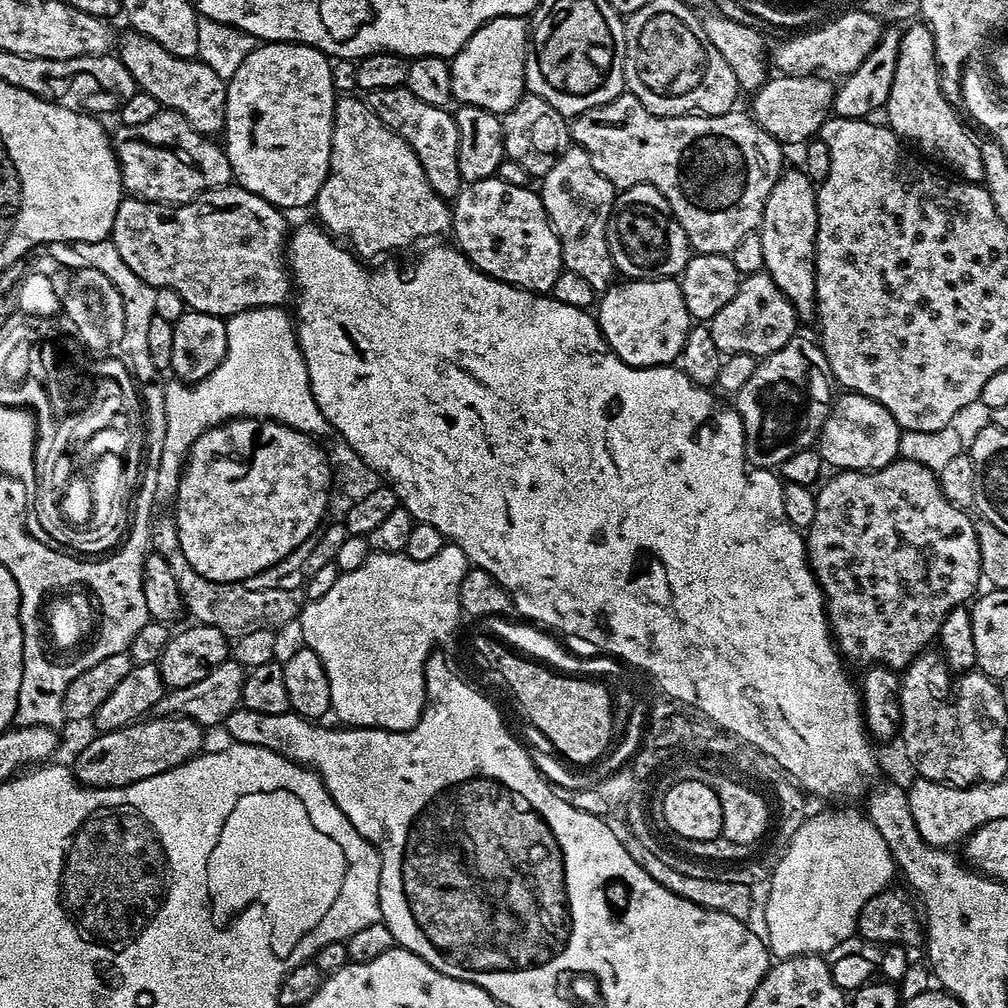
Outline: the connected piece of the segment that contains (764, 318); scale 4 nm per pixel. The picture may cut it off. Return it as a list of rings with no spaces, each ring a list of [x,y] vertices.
[[[755,272],[741,279],[738,286],[738,294],[714,314],[710,321],[710,327],[714,334],[714,346],[724,355],[750,354],[757,358],[775,356],[782,346],[786,346],[797,335],[796,324],[798,317],[794,306],[774,286],[774,278],[770,278],[767,272]]]

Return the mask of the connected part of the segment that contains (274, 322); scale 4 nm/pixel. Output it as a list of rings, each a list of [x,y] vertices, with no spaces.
[[[279,307],[275,308],[251,308],[249,312],[239,312],[237,316],[227,317],[226,323],[228,329],[226,330],[226,338],[228,339],[228,353],[223,362],[218,366],[218,370],[214,370],[214,374],[210,374],[206,379],[200,380],[196,384],[186,384],[183,380],[173,379],[172,384],[165,383],[163,385],[165,396],[165,413],[166,413],[166,436],[162,443],[162,454],[160,464],[157,466],[158,484],[161,489],[168,488],[168,490],[175,490],[180,484],[180,473],[184,471],[184,465],[188,458],[188,452],[192,448],[192,444],[204,431],[208,428],[215,428],[216,425],[224,423],[225,420],[233,418],[267,418],[269,420],[276,420],[279,424],[285,424],[291,428],[297,428],[299,432],[306,432],[313,438],[321,438],[320,436],[329,435],[330,429],[328,427],[328,420],[322,414],[322,410],[318,410],[318,402],[314,402],[314,394],[312,387],[308,381],[308,371],[306,370],[306,362],[304,355],[300,352],[300,344],[296,340],[294,331],[294,320],[291,315],[288,316]]]

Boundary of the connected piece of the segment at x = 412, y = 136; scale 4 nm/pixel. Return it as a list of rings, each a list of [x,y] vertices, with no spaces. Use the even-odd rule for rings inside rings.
[[[406,86],[374,90],[367,93],[366,101],[388,130],[398,133],[410,146],[410,150],[414,150],[433,190],[445,198],[459,196],[465,180],[459,170],[460,134],[455,115],[447,107],[439,108],[430,102],[422,102],[422,98],[418,98],[418,94]]]

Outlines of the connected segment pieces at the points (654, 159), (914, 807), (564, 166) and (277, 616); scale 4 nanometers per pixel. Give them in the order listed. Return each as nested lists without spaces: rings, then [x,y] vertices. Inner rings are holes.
[[[625,94],[614,98],[609,104],[603,104],[600,108],[591,108],[586,110],[582,117],[583,123],[601,124],[608,131],[608,136],[612,140],[616,140],[616,144],[620,147],[621,156],[617,158],[616,164],[620,168],[624,168],[625,181],[635,182],[638,184],[649,184],[659,190],[668,200],[673,212],[677,213],[681,221],[686,222],[687,227],[691,229],[690,244],[697,253],[714,252],[717,254],[730,254],[734,250],[734,246],[738,246],[738,242],[742,242],[742,238],[746,238],[746,234],[757,231],[760,227],[760,219],[764,213],[766,206],[766,198],[770,194],[770,190],[776,185],[777,179],[782,171],[780,165],[780,151],[782,145],[779,140],[775,140],[773,136],[763,132],[760,127],[755,124],[747,111],[733,110],[722,114],[721,116],[655,116],[646,110],[646,106],[638,97]]]
[[[913,779],[912,788],[907,789],[908,805],[912,811],[914,822],[918,826],[918,834],[922,834],[922,838],[927,844],[931,844],[933,848],[947,849],[948,844],[952,844],[955,840],[963,841],[965,838],[976,832],[983,824],[988,823],[990,813],[988,813],[988,792],[989,785],[979,783],[970,788],[953,788],[950,784],[936,784],[932,780]]]
[[[575,146],[560,153],[556,165],[542,177],[539,184],[540,201],[556,235],[560,237],[564,268],[578,274],[578,278],[586,278],[593,292],[603,293],[613,283],[612,276],[617,275],[608,249],[608,219],[612,216],[618,188],[598,169],[592,168],[591,158]]]
[[[165,541],[166,552],[164,557],[170,566],[170,574],[174,574],[174,582],[180,591],[183,607],[188,608],[191,619],[197,624],[214,626],[222,630],[222,634],[229,638],[235,638],[242,634],[250,634],[250,630],[262,630],[270,628],[281,630],[288,623],[295,621],[300,615],[301,601],[296,601],[297,593],[290,589],[264,589],[246,590],[242,584],[235,584],[232,588],[226,588],[223,584],[216,584],[213,580],[202,578],[188,565],[186,558],[180,552],[179,547],[173,541]]]

